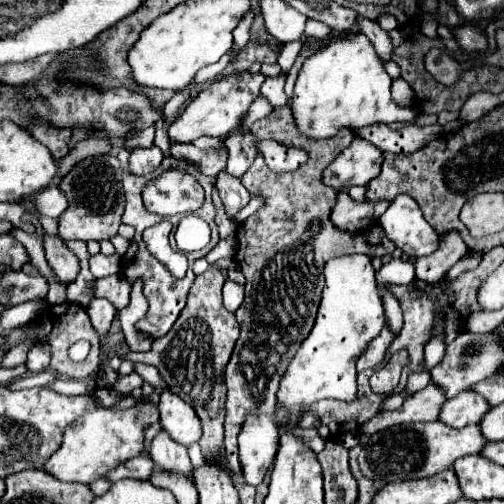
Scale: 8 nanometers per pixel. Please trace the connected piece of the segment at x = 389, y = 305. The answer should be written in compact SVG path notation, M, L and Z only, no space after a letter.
M385 292L382 296L385 309L387 325L395 335L399 333L403 326L403 313L397 298L390 292Z

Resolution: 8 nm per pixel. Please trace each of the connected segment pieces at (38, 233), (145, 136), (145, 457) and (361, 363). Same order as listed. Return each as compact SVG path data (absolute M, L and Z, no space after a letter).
M39 225L33 233L27 233L27 231L23 231L23 229L19 229L19 227L13 227L11 229L11 235L19 241L19 243L23 243L23 247L27 249L27 253L29 253L29 257L31 257L31 263L39 269L39 273L45 277L45 279L53 279L55 277L55 273L53 273L53 269L47 265L47 261L45 261L45 253L43 253L43 227Z
M151 125L151 127L147 127L145 131L141 131L141 135L139 135L137 139L133 139L131 143L125 143L125 147L137 147L137 145L141 145L141 147L151 147L151 145L153 145L153 139L155 139L155 127Z
M143 453L123 465L119 465L117 469L111 471L111 475L107 475L113 483L119 481L119 479L125 479L125 477L133 477L133 479L149 479L151 473L155 471L155 463L151 461L149 453Z
M385 327L381 331L381 337L377 337L377 341L368 343L367 349L365 349L363 355L361 355L361 359L358 359L356 363L357 371L362 372L365 369L373 369L373 367L381 365L383 359L385 359L387 349L391 345L391 341L393 341L393 333Z

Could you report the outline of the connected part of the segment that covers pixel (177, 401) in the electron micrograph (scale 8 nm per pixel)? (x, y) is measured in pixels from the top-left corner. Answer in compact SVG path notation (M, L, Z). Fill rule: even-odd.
M169 391L161 393L159 423L161 429L167 431L169 437L173 437L179 445L189 447L193 443L199 443L201 423L195 409L191 409L191 405Z

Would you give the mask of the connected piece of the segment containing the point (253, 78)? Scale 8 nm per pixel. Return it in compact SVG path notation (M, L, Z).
M249 71L233 73L233 75L227 75L219 81L215 81L205 91L201 91L185 107L185 111L173 121L173 125L169 127L169 137L179 143L189 143L201 135L227 137L227 133L231 133L235 127L239 127L243 123L243 119L247 117L249 105L251 105L251 101L255 101L255 97L259 97L259 89L261 89L263 81L265 81L263 73L251 75Z

